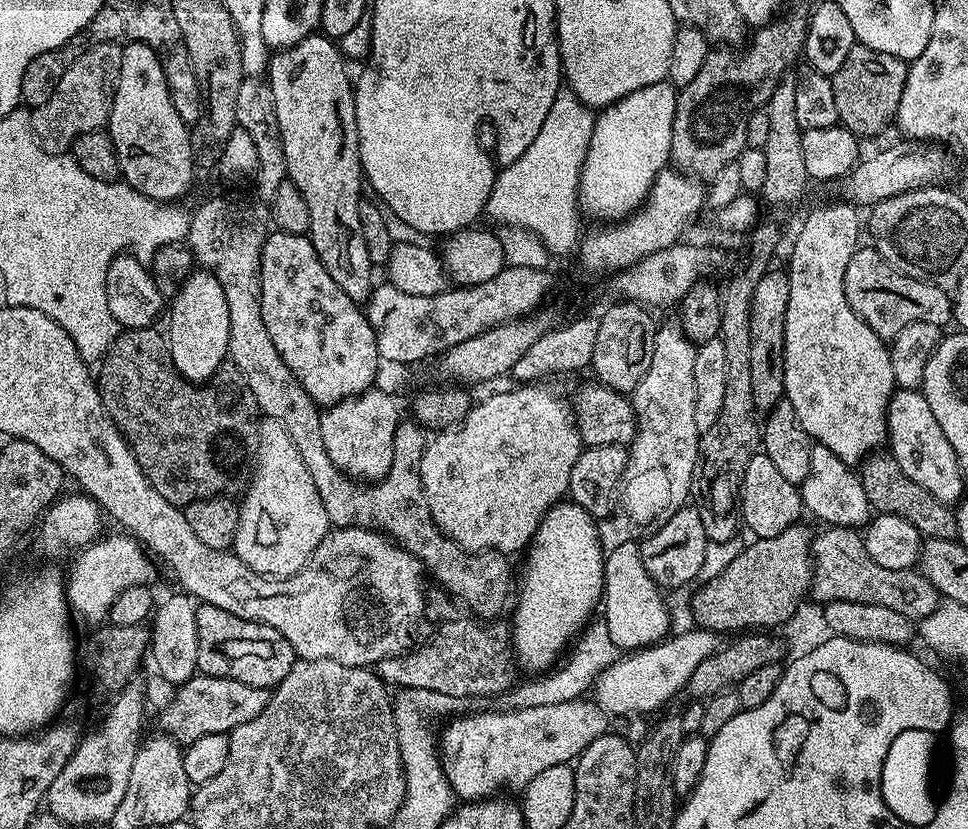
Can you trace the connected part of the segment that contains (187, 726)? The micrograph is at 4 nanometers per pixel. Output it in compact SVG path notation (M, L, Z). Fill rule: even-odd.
M197 674L173 691L172 701L159 709L161 733L167 734L181 746L187 746L206 734L223 732L230 734L242 722L258 718L266 710L269 689L246 686L246 682L234 682L234 678L218 678Z

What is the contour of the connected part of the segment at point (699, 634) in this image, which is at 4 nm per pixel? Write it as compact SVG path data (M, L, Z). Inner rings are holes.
M696 626L688 633L672 634L661 640L659 644L649 644L647 647L621 655L609 668L602 669L600 676L594 681L594 689L596 688L595 703L613 717L632 716L635 712L652 712L655 708L662 707L667 700L674 699L679 692L687 689L690 674L694 674L694 670L698 670L698 665L706 662L706 658L710 658L710 654L716 652L718 647L716 640L718 640L717 633Z

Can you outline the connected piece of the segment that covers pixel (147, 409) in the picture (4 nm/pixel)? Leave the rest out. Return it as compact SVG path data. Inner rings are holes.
M155 327L130 329L121 331L120 335L116 337L116 341L108 349L99 365L99 368L101 368L100 376L98 372L98 387L102 402L106 406L110 418L118 426L120 433L123 434L125 442L130 446L134 458L138 458L138 466L142 466L142 474L146 474L146 478L150 478L150 486L154 486L154 490L158 490L158 494L162 494L162 498L166 498L166 502L177 506L185 506L194 503L196 500L205 500L208 497L239 497L252 483L252 473L256 471L256 451L260 441L262 416L257 409L254 394L250 394L248 388L242 387L240 373L231 366L217 372L210 382L194 384L192 381L184 379L172 364L172 355L168 352L168 341L165 333L156 331Z

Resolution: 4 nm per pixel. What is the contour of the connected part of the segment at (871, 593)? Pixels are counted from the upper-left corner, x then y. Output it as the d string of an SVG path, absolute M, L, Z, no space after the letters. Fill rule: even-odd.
M828 526L820 531L824 532L817 531L812 538L811 599L820 600L821 605L831 600L846 600L887 606L913 622L925 620L941 604L940 592L916 568L886 570L886 566L878 566L866 554L863 535L857 529Z

